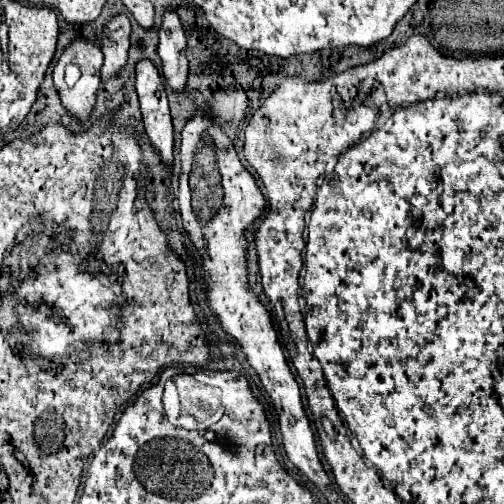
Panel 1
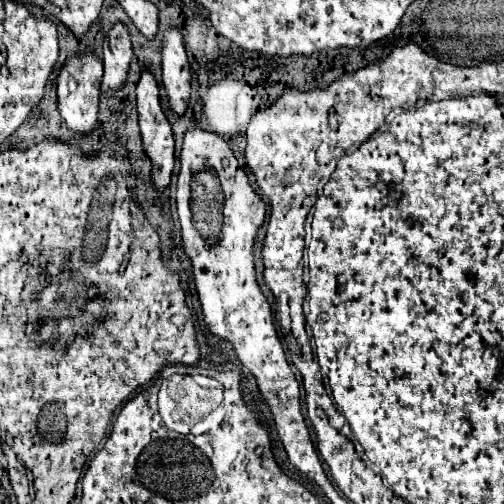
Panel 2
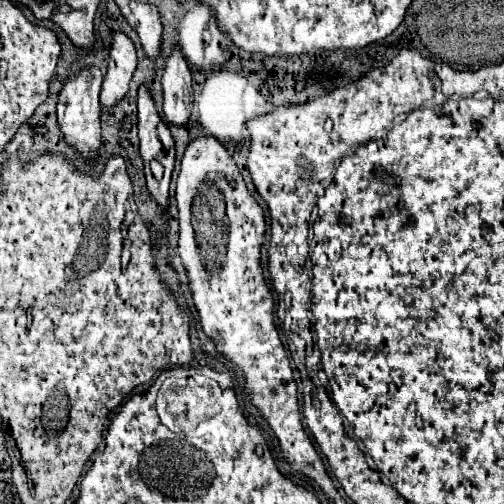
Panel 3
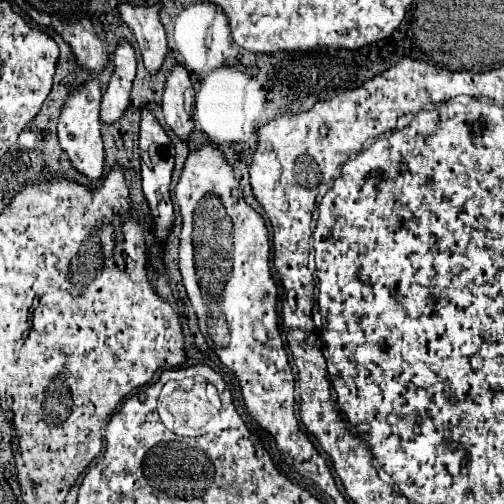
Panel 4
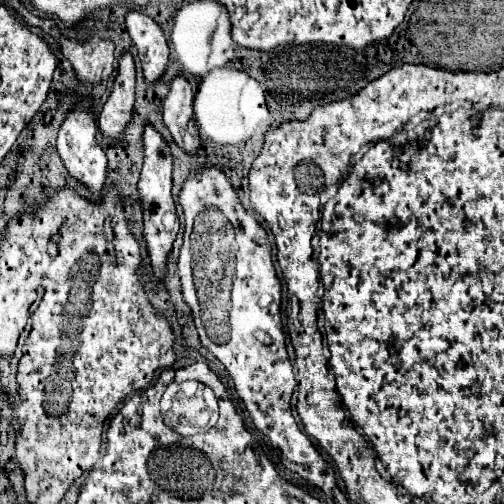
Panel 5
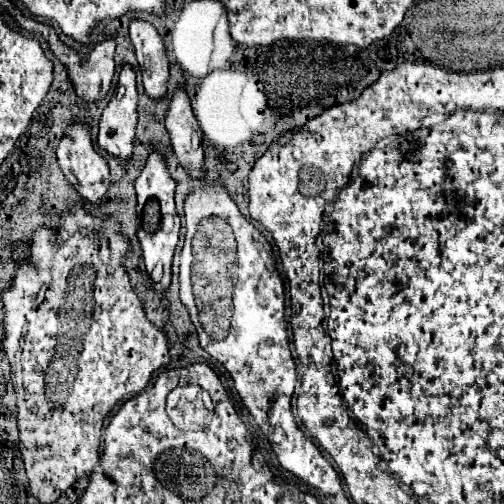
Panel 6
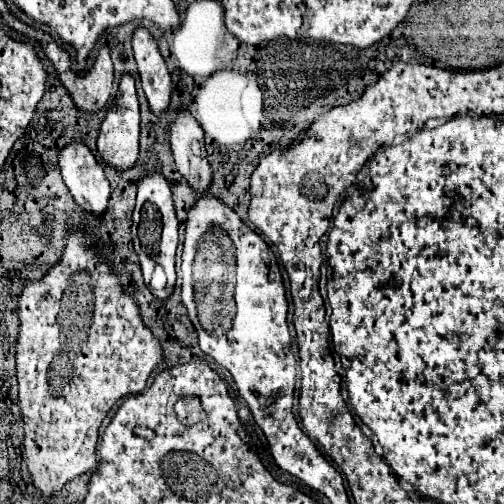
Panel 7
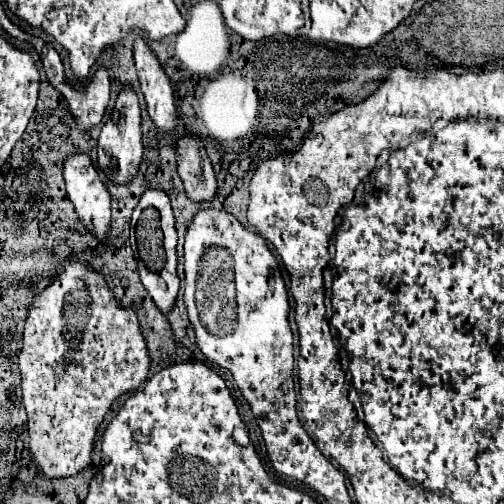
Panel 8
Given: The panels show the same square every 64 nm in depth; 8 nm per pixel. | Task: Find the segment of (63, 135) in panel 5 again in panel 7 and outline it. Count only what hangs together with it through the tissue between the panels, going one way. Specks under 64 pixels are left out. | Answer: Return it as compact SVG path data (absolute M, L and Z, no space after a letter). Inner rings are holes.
M74 142L60 152L60 170L76 204L102 218L108 210L110 184L94 154L82 142Z

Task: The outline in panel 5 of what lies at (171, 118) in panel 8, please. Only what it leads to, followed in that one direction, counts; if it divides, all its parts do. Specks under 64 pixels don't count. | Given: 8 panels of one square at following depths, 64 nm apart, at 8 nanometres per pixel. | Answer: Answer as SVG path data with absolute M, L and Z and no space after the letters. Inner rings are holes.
M128 12L126 28L134 46L138 48L146 82L158 82L164 76L168 64L168 44L160 26L142 12Z

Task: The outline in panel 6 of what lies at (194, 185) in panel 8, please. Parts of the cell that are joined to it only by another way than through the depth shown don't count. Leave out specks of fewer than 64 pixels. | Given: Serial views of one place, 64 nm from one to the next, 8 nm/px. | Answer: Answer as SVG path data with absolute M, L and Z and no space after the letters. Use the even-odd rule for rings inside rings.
M178 88L170 110L166 114L166 130L170 134L172 150L182 168L194 180L202 180L206 176L204 168L204 148L202 148L202 130L194 120L188 94Z

